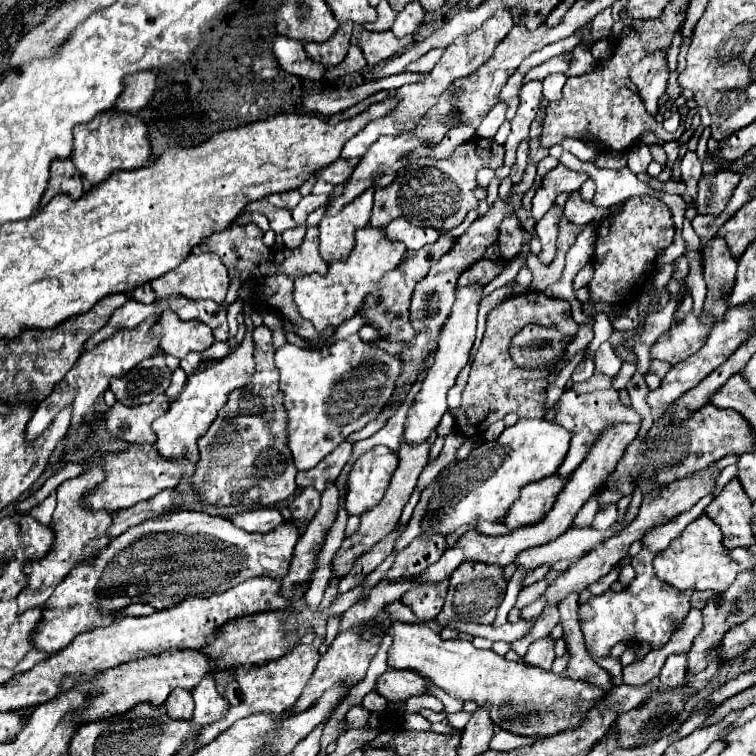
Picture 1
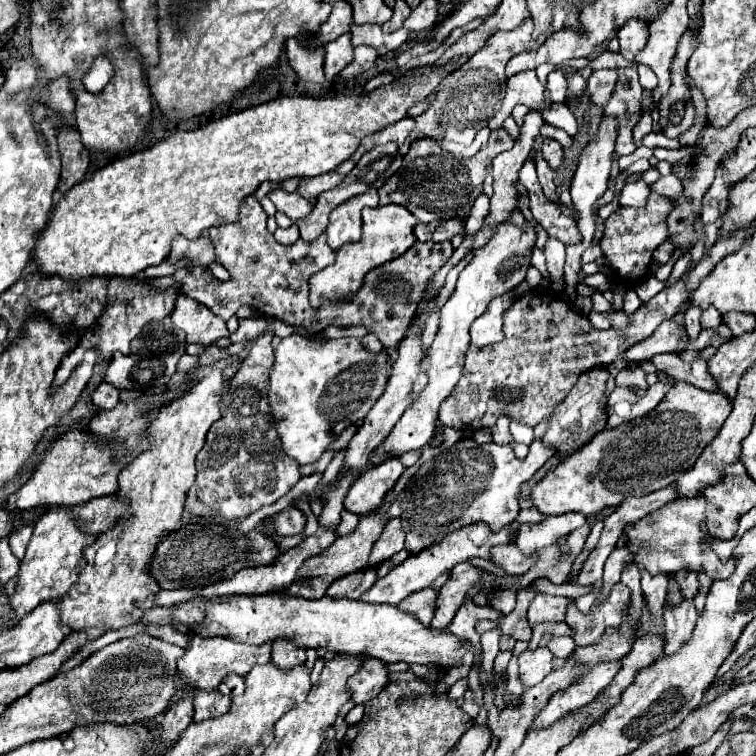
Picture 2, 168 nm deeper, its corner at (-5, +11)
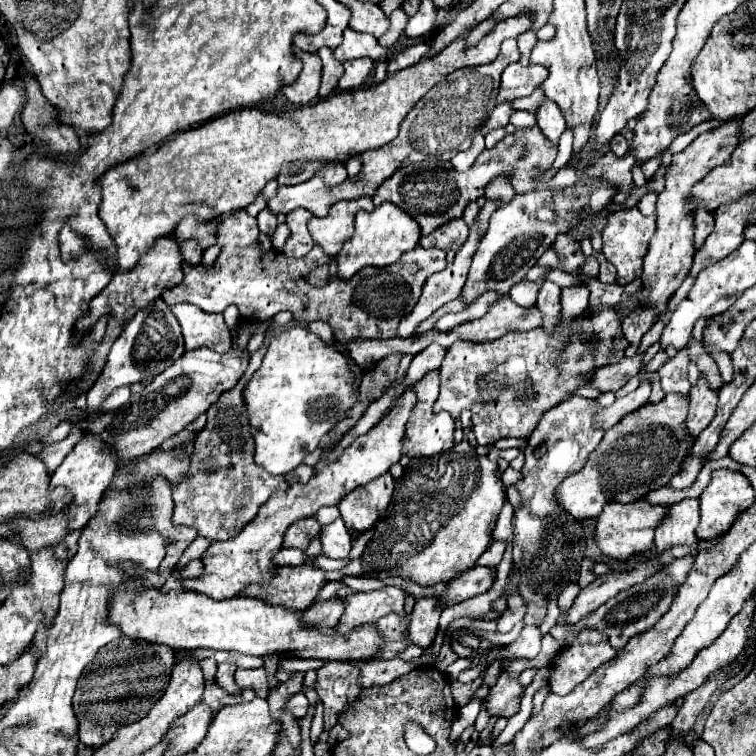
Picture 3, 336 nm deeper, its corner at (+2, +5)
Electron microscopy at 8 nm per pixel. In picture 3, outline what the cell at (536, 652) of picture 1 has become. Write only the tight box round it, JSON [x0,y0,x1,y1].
[486,673,524,717]

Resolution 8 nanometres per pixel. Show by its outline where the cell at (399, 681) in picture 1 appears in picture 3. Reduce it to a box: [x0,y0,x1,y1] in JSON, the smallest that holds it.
[316,661,360,731]

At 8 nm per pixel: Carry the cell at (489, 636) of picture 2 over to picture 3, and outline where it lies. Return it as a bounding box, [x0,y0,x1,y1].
[450,701,480,747]

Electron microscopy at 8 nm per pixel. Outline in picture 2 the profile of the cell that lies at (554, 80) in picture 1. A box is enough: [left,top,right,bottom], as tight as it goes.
[547,71,567,103]

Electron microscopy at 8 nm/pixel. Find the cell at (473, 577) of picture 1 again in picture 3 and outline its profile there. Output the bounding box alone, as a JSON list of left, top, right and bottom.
[408,597,440,649]

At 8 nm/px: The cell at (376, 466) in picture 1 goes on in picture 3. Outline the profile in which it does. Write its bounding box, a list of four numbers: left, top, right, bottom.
[338,473,394,533]

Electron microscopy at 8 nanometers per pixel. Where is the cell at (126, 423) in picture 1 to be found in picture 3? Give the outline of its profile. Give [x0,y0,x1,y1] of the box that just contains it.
[50,435,118,533]

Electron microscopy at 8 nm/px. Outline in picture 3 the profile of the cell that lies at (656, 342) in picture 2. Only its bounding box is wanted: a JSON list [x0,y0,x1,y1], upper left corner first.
[588,355,642,393]

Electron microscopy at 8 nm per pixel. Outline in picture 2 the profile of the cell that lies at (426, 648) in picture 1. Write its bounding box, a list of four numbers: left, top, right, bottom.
[179,595,505,697]

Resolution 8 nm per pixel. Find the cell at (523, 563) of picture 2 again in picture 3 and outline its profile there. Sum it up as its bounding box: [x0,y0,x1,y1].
[438,567,492,607]

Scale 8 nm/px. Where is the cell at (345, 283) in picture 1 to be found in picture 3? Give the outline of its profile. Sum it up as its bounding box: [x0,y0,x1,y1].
[336,203,420,279]

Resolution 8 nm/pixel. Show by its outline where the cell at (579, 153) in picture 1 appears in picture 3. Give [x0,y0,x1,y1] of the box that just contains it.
[482,101,512,135]

